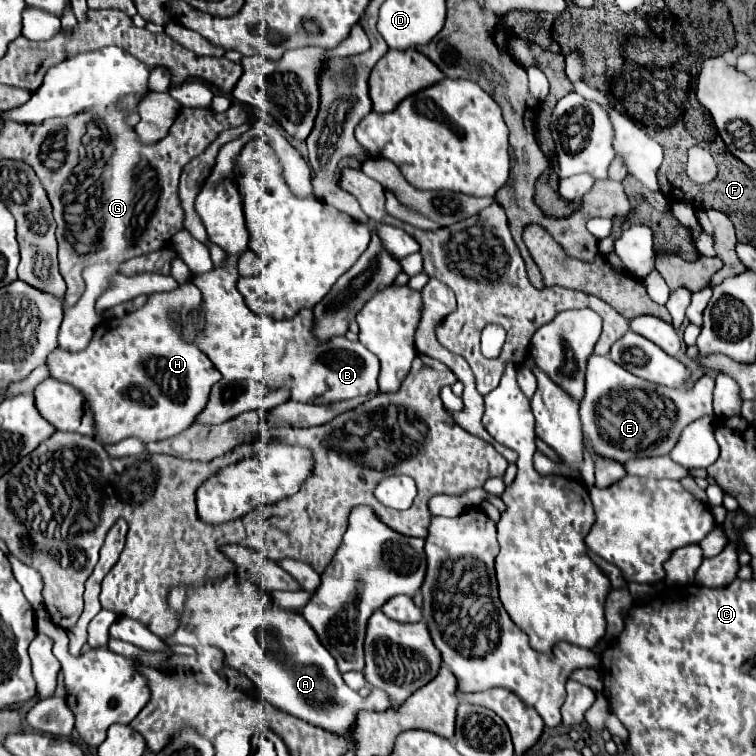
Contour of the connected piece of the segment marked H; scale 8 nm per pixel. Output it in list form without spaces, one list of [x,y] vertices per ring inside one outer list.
[[[189,280],[181,286],[177,286],[171,292],[161,292],[161,294],[151,294],[145,302],[143,308],[131,312],[129,316],[121,318],[107,318],[103,320],[95,332],[93,338],[89,340],[85,350],[79,352],[69,352],[63,348],[55,348],[49,358],[47,358],[47,368],[49,368],[49,378],[71,384],[77,388],[87,406],[89,412],[93,414],[95,422],[95,436],[101,444],[115,444],[127,436],[135,436],[139,440],[155,442],[155,440],[165,440],[171,438],[185,428],[189,428],[195,420],[195,416],[203,410],[209,390],[215,382],[221,380],[221,374],[215,370],[213,362],[201,354],[195,344],[187,344],[179,340],[179,334],[171,328],[171,310],[183,310],[189,312],[201,304],[201,292],[199,288]]]

